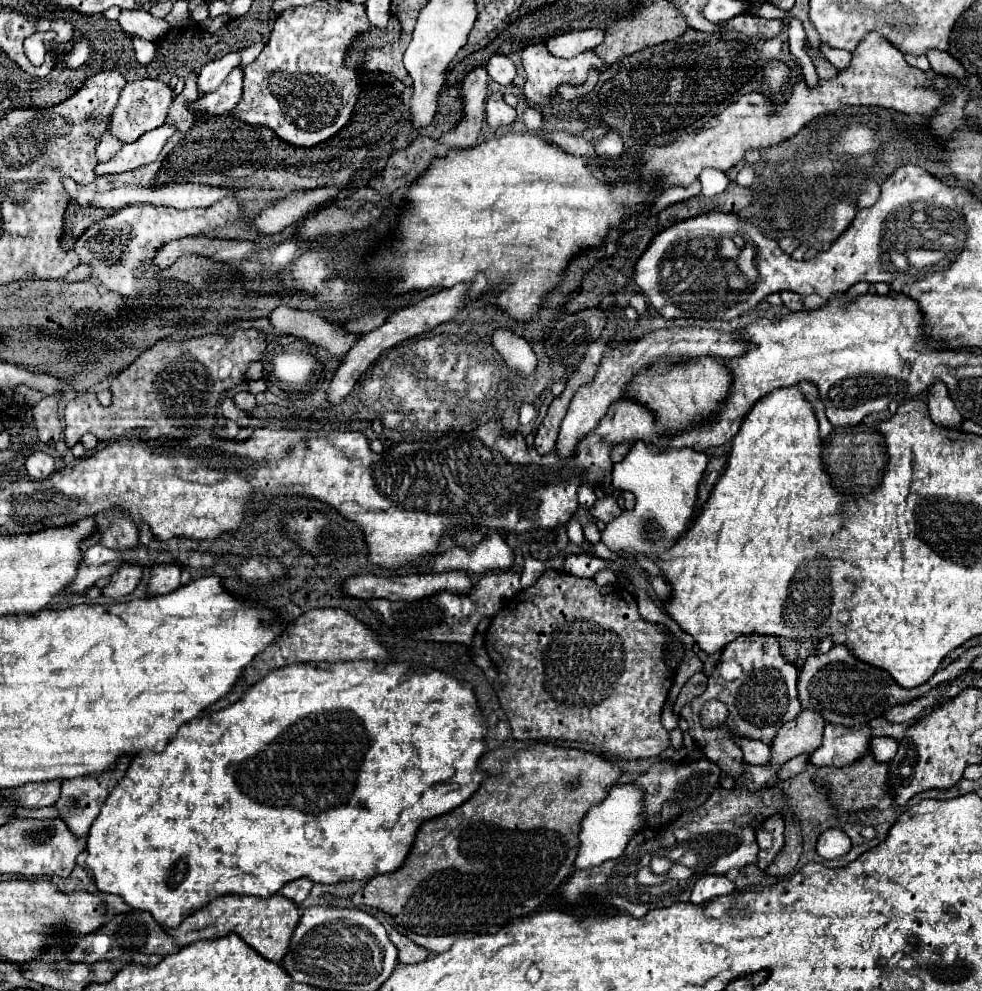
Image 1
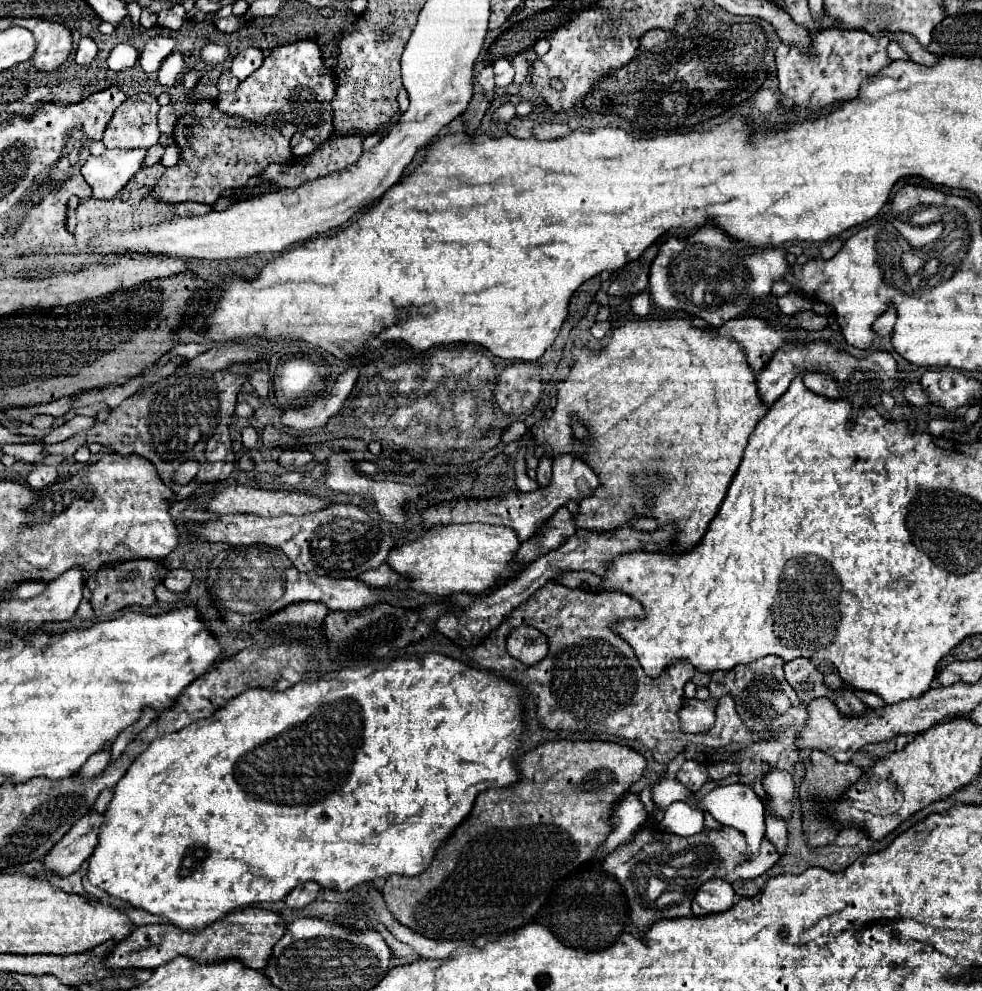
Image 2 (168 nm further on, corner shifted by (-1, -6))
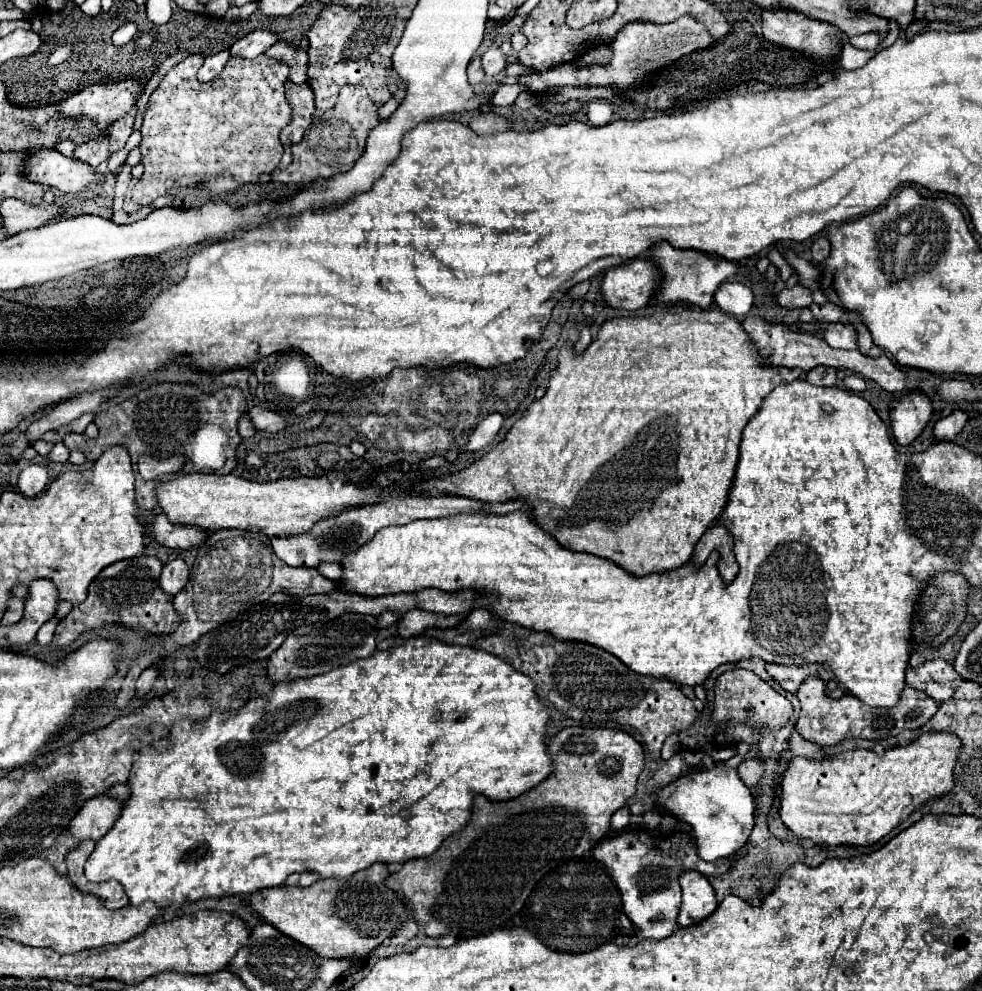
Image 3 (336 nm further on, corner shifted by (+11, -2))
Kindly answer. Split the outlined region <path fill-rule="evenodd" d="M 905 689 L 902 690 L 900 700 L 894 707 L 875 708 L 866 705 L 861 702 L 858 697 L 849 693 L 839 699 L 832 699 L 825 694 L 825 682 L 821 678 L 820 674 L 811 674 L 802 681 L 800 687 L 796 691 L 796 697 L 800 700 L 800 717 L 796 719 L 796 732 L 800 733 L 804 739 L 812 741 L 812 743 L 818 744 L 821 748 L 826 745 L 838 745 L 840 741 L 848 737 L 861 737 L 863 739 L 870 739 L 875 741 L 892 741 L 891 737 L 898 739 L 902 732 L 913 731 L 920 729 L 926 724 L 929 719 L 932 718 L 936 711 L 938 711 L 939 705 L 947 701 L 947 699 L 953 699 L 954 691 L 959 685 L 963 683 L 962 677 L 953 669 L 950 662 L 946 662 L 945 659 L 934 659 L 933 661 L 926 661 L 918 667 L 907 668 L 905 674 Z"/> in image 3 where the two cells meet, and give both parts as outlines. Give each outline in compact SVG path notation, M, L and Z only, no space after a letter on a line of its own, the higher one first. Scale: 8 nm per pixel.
M939 658L926 661L913 669L907 668L905 683L941 704L947 699L953 699L954 691L963 683L963 679L950 662Z
M816 672L816 674L808 675L796 691L796 697L800 700L800 717L796 719L795 730L804 739L818 744L821 748L826 745L838 745L840 741L848 737L890 742L891 737L898 739L902 732L922 728L936 714L940 705L922 691L909 686L905 686L905 689L902 690L897 705L885 708L870 707L849 693L839 699L832 699L825 694L824 689L825 682Z

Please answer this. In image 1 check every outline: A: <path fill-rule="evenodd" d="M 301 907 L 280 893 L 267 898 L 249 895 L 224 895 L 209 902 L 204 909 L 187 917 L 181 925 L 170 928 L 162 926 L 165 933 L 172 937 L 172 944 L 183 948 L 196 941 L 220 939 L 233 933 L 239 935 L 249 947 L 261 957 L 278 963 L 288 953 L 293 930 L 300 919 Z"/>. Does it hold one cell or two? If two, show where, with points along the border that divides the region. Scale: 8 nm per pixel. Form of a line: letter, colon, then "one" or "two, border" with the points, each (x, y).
A: one

